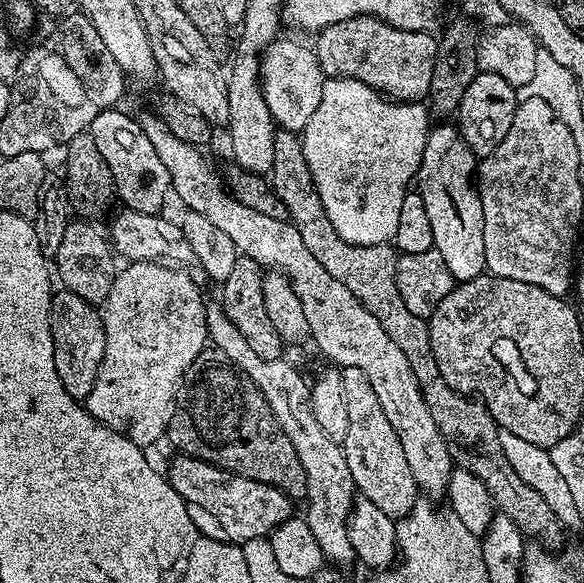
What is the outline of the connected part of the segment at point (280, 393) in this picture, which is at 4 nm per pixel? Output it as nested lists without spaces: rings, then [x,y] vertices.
[[[210,307],[206,310],[206,335],[209,344],[219,349],[245,377],[252,379],[256,387],[268,399],[268,407],[272,407],[272,415],[276,415],[276,423],[284,427],[284,435],[288,435],[292,447],[296,447],[296,455],[300,455],[300,463],[306,476],[306,495],[304,516],[308,527],[312,527],[312,535],[316,535],[316,543],[320,543],[320,551],[327,562],[334,565],[355,564],[356,558],[352,547],[352,539],[348,539],[346,521],[350,518],[350,509],[354,505],[356,490],[352,471],[348,471],[348,459],[344,455],[339,442],[328,439],[328,434],[320,428],[310,402],[309,380],[302,378],[302,373],[286,359],[264,359],[252,351],[252,347],[236,331],[232,319],[221,307]]]

